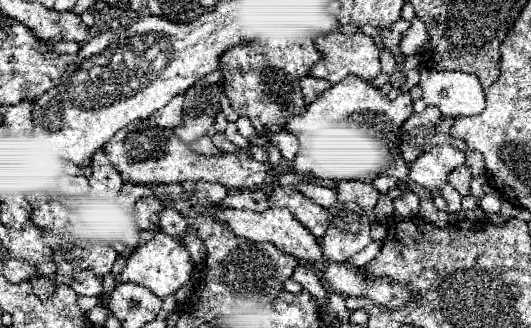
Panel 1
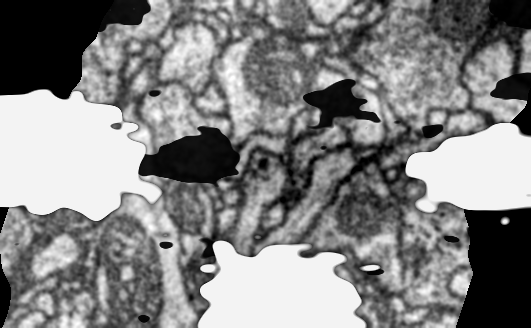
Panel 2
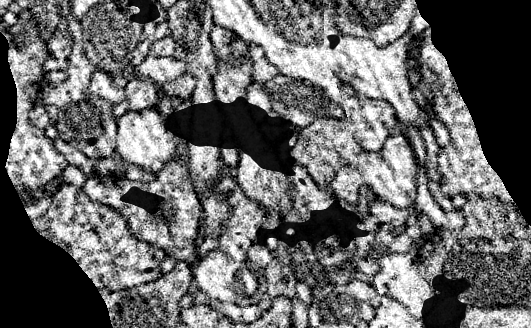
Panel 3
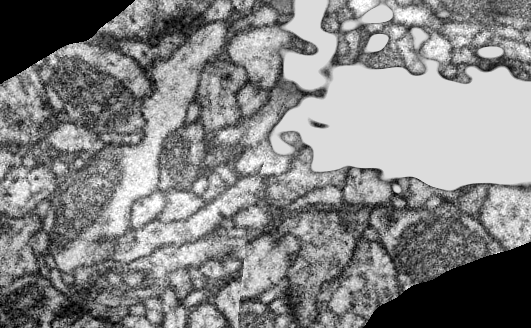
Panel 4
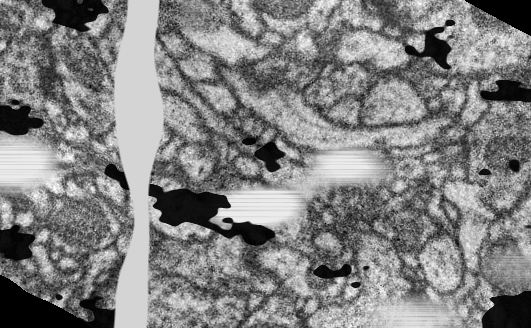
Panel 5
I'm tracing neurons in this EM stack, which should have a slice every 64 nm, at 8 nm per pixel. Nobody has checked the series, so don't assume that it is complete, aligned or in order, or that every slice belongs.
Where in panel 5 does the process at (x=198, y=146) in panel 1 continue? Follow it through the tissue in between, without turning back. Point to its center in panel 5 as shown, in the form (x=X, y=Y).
(x=218, y=96)

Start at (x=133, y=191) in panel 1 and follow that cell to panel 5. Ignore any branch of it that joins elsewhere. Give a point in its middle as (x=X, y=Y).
(x=65, y=154)

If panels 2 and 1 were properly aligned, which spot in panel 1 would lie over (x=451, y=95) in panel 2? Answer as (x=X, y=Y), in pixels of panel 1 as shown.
(x=389, y=319)

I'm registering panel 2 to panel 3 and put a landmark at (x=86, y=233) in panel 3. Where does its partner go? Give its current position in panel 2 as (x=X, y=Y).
(x=433, y=252)

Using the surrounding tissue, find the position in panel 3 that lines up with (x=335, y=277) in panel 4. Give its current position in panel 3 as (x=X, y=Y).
(x=129, y=226)

